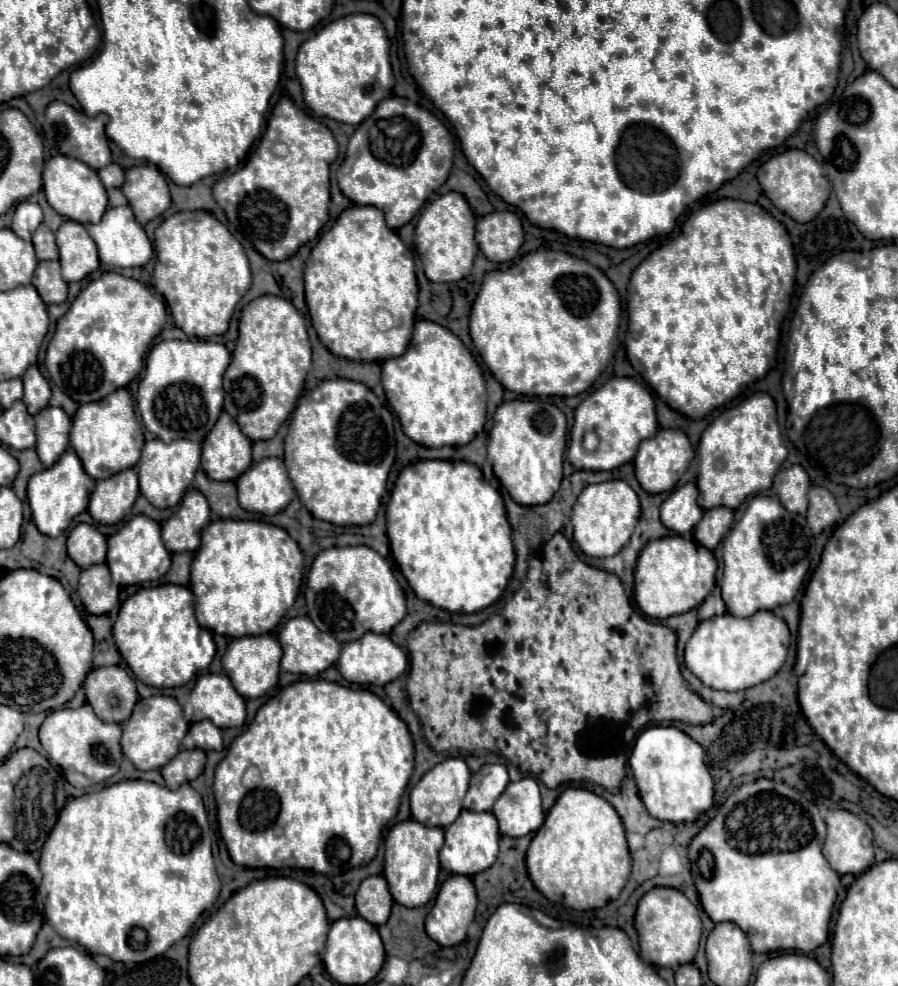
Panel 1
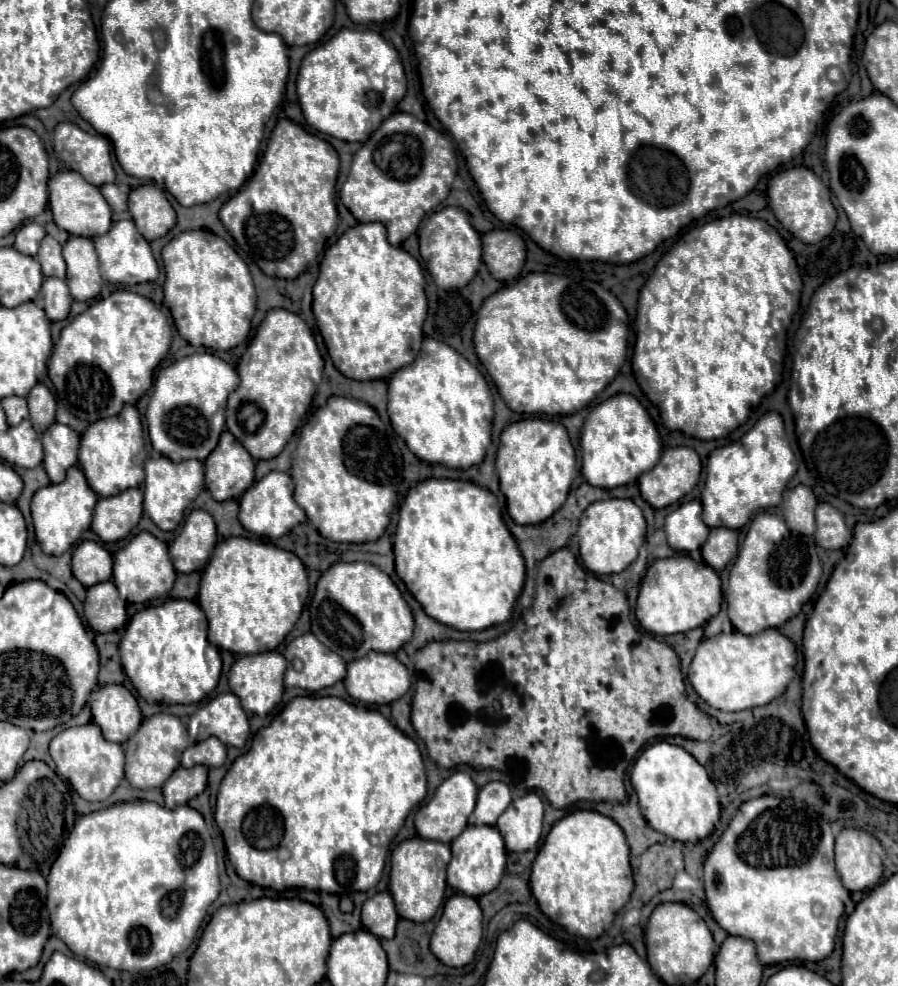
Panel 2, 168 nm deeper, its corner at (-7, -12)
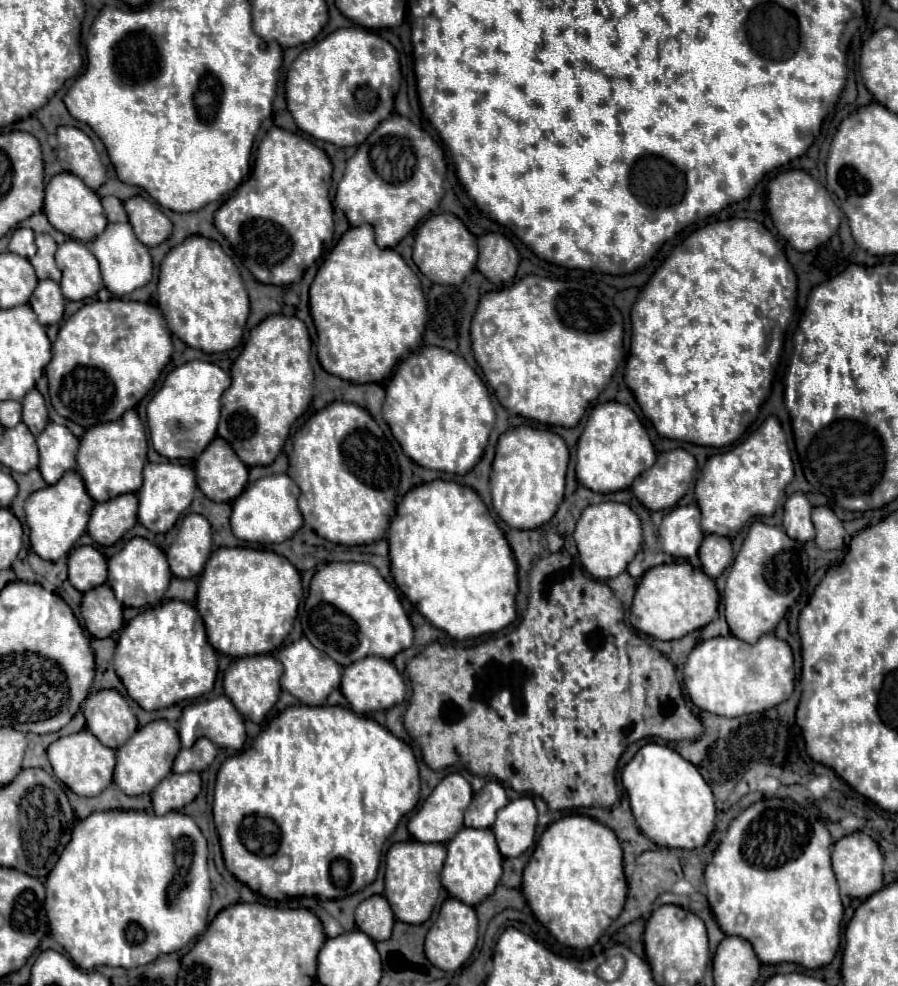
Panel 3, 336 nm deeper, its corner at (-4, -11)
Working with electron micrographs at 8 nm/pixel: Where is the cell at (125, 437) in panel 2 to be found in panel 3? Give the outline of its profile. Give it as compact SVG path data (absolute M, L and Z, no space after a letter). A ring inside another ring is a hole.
M136 410L124 412L120 420L110 424L98 424L88 428L86 434L80 438L78 450L78 472L86 484L86 492L94 502L112 500L122 492L138 492L142 486L142 468L146 464L146 430L140 422Z

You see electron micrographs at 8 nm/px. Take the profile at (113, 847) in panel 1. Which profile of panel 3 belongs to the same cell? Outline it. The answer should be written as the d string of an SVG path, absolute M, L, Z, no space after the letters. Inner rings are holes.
M136 810L94 812L74 826L72 838L44 886L50 932L78 968L136 968L156 960L160 954L184 948L206 930L210 908L208 844L196 822L180 812L168 812L164 816Z

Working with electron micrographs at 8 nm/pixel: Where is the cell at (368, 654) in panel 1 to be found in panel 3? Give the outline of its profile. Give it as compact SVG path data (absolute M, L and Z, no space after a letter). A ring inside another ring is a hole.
M368 656L364 660L358 660L350 666L346 666L342 672L340 690L356 714L370 714L370 712L378 712L378 710L388 710L388 708L400 704L406 696L404 678L396 670L396 666L390 660L382 660L376 656Z

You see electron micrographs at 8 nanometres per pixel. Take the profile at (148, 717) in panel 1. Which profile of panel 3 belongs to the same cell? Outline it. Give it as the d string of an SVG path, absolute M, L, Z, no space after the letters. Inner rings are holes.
M154 720L146 726L140 726L134 736L116 750L116 768L114 768L114 784L128 796L150 794L156 784L172 772L174 758L180 750L178 732L166 720Z

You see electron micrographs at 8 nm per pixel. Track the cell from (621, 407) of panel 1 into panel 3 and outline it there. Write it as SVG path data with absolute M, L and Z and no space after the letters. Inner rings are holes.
M620 402L598 404L590 412L586 428L578 440L576 480L578 484L600 494L626 490L632 486L636 476L640 476L646 468L650 468L650 464L654 464L654 460L654 446L630 406Z

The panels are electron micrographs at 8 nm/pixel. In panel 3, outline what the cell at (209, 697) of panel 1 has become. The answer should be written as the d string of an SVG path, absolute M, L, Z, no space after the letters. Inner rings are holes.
M226 696L218 698L200 699L184 707L178 722L178 734L183 748L190 748L198 738L206 736L220 748L234 748L241 751L246 742L246 728L240 712L230 704Z

